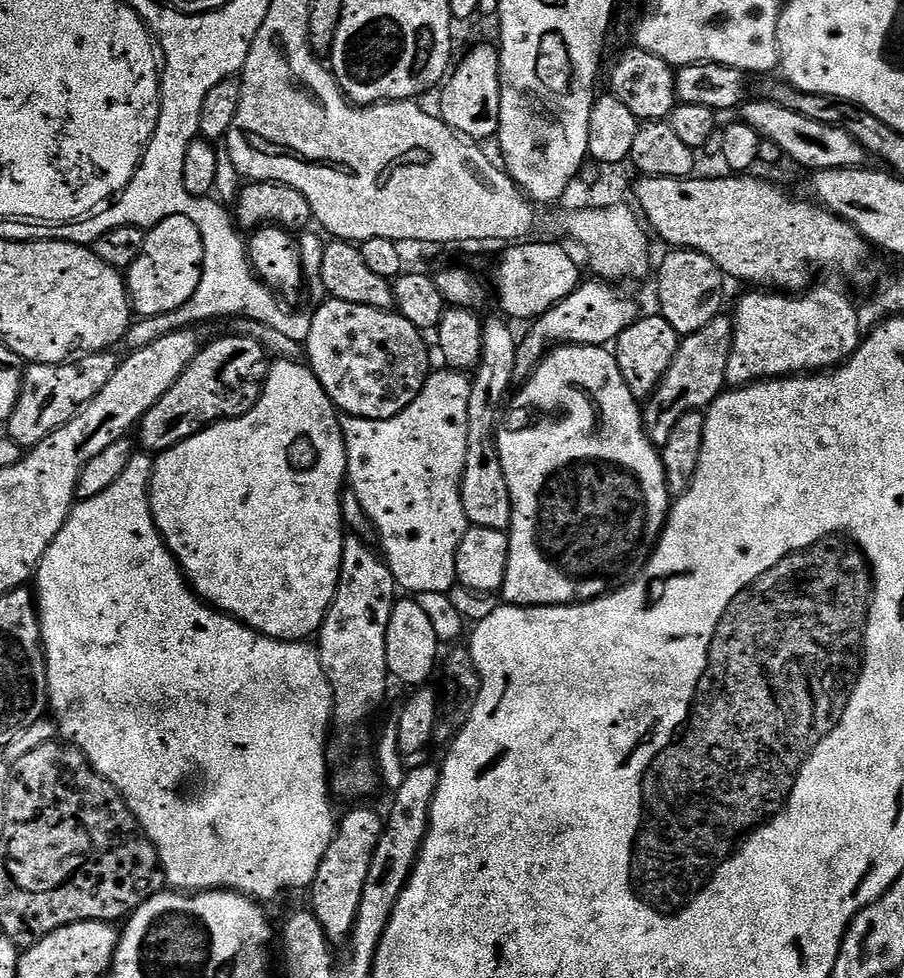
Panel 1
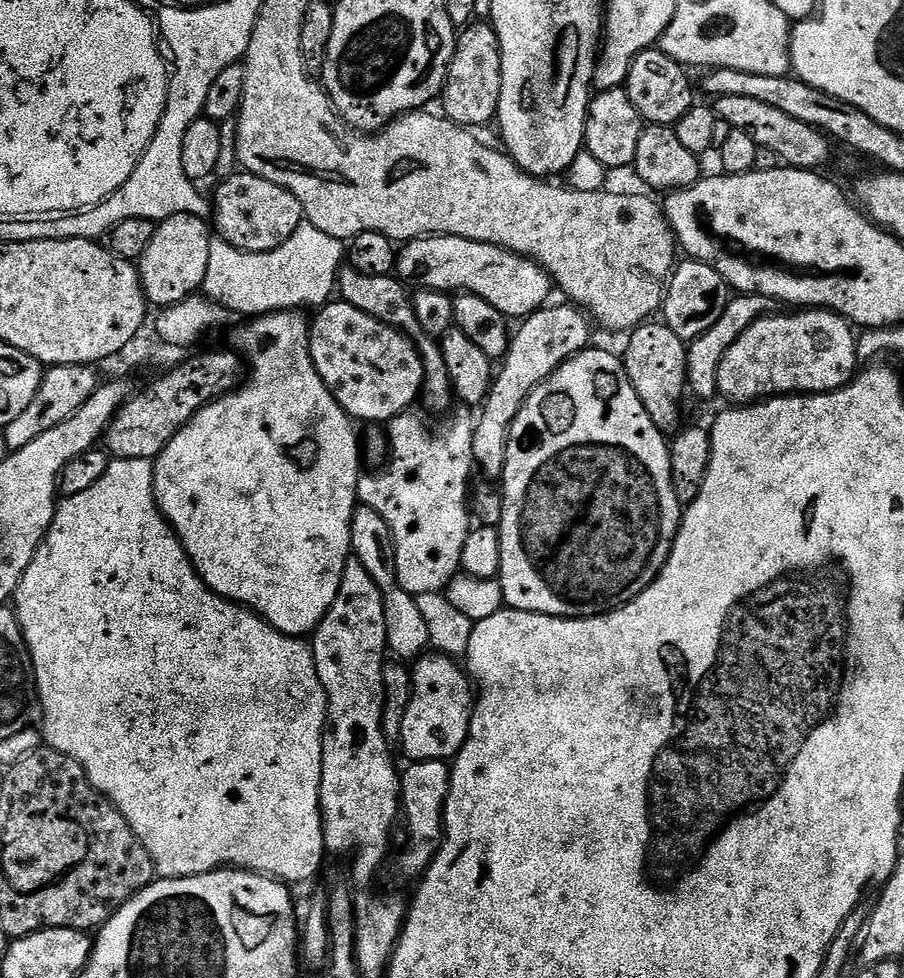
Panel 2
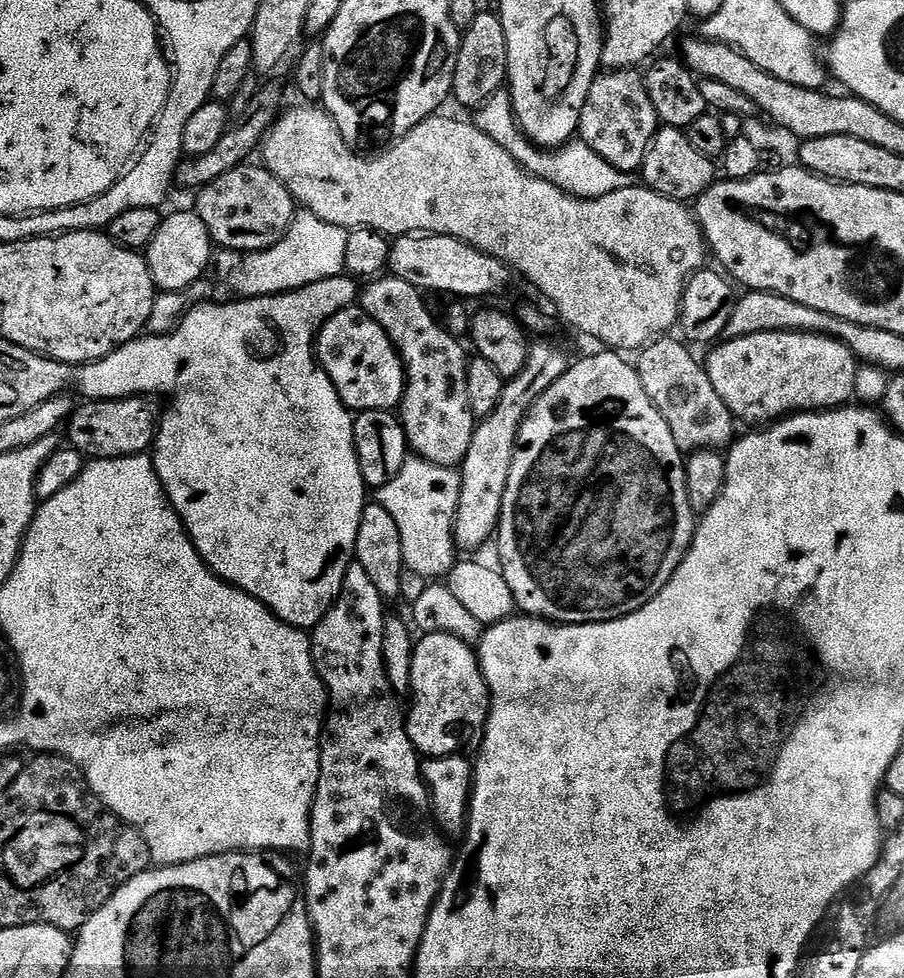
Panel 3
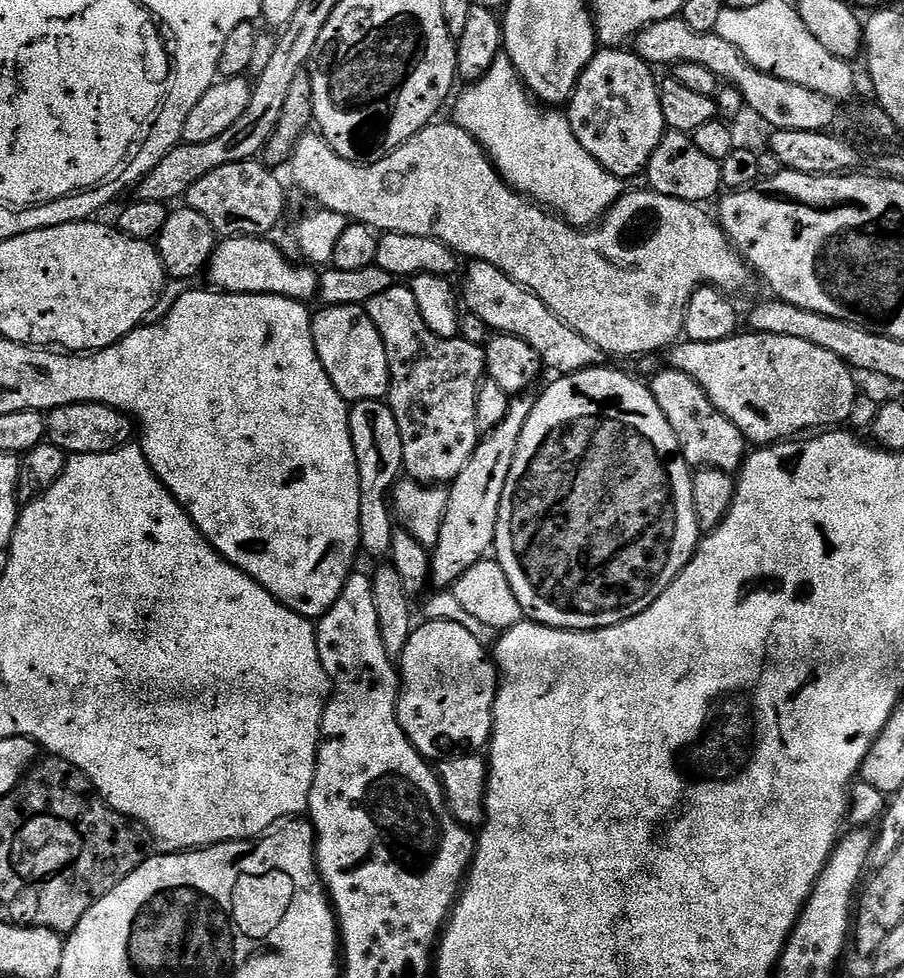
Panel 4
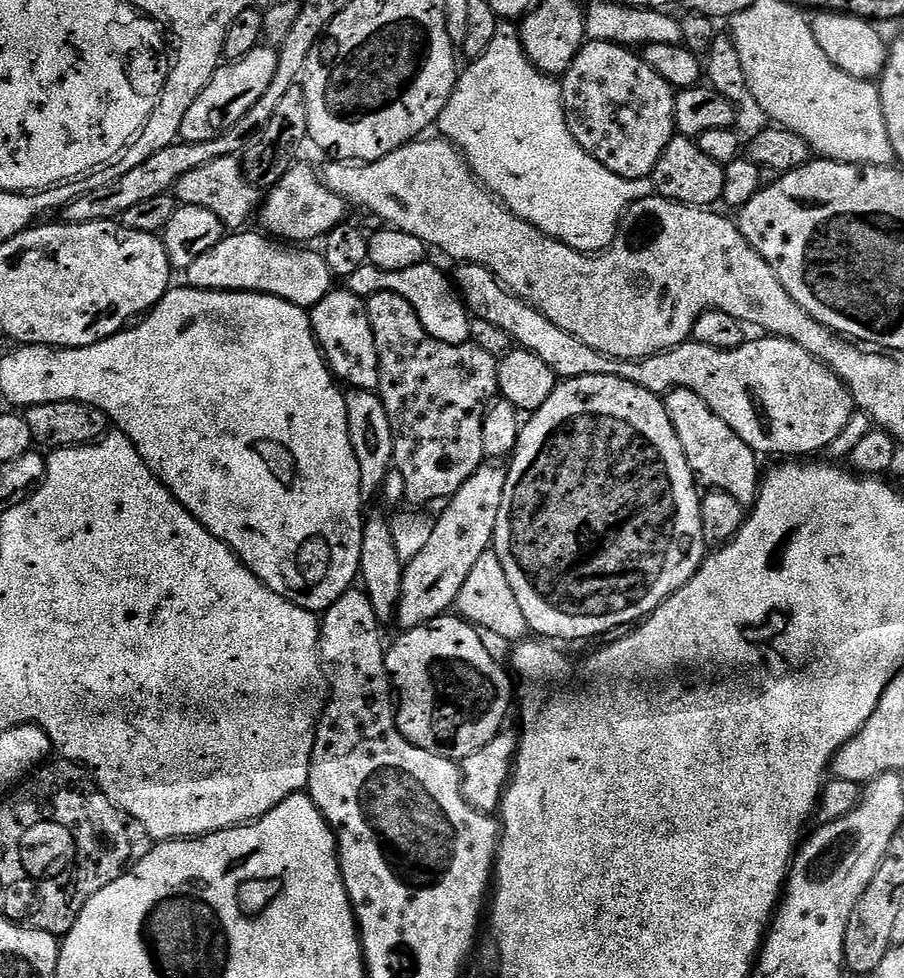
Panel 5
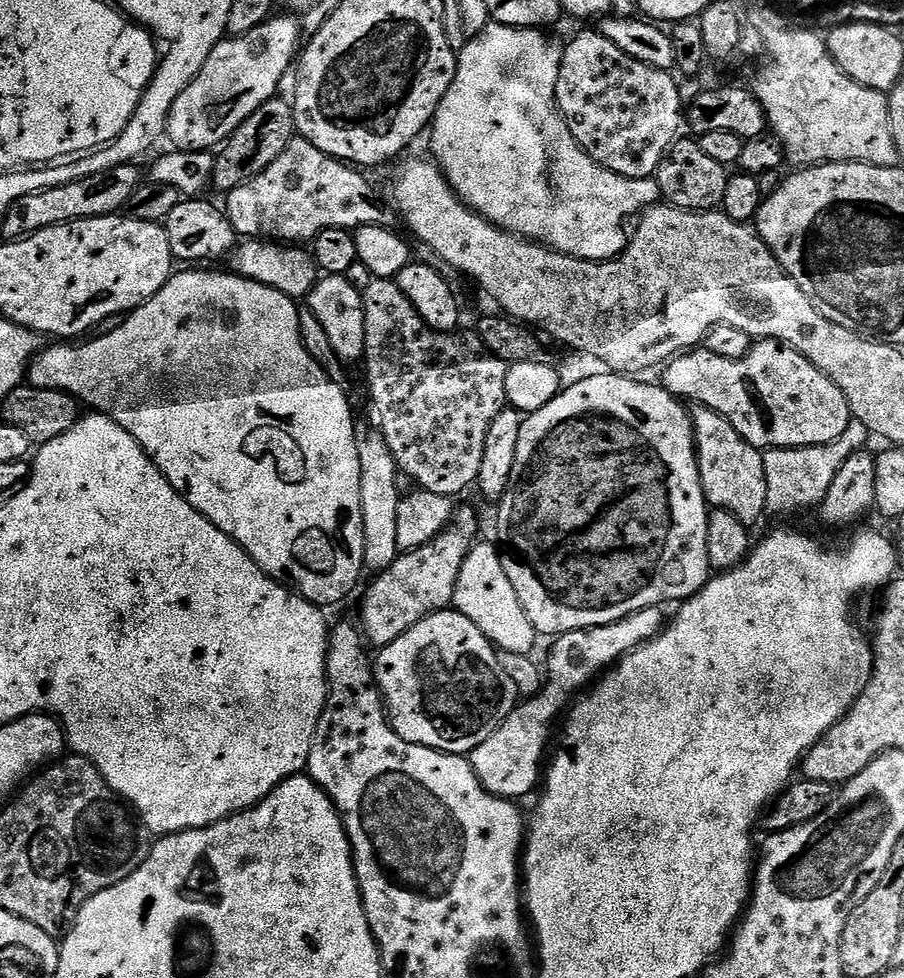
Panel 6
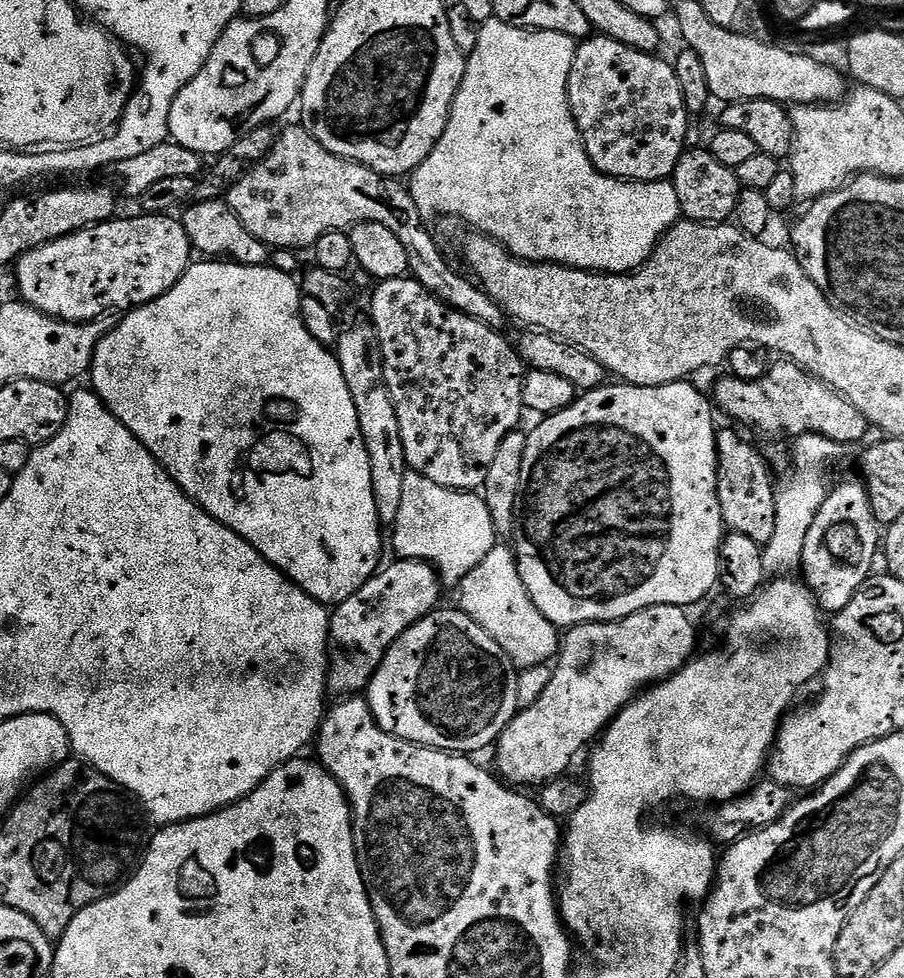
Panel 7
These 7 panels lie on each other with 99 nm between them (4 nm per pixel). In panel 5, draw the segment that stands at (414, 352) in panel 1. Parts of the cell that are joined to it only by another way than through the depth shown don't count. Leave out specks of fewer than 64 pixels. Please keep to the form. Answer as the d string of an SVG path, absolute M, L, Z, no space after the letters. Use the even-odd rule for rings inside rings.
M331 290L310 309L310 319L312 333L333 377L341 385L348 384L349 389L375 393L380 387L380 363L365 297L347 290Z

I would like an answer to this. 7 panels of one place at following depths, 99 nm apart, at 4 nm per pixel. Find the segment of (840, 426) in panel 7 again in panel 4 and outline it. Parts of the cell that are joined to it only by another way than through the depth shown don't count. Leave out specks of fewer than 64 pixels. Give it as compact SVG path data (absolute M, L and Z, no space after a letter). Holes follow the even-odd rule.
M468 260L468 269L464 272L464 294L462 290L462 304L467 315L482 318L485 326L496 334L522 338L526 346L534 349L538 354L541 365L548 368L552 374L569 376L587 368L598 368L605 363L606 354L590 338L582 338L578 330L566 326L558 314L554 314L530 290L526 290L518 282L514 282L498 266L490 266L490 262ZM751 330L745 333L745 336L737 334L718 342L688 340L677 343L667 353L667 363L694 378L698 386L706 390L710 402L714 402L714 406L718 406L718 410L724 412L738 430L742 430L745 440L756 446L788 442L813 430L832 430L850 420L851 408L858 395L857 377L847 362L838 358L838 354L830 354L830 350L814 346L814 342L802 342L802 338L786 338Z

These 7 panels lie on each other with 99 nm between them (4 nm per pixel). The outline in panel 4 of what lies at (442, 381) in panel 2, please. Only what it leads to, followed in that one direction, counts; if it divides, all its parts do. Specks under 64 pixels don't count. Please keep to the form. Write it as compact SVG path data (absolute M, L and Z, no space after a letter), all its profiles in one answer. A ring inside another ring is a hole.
M393 286L370 298L366 307L370 322L378 326L378 334L382 334L382 342L386 346L390 377L386 403L397 420L401 435L403 475L418 484L451 485L458 478L458 474L466 470L466 462L470 462L482 439L482 433L478 430L476 407L478 390L486 376L484 348L474 342L439 337L432 333L422 320L414 294L408 286Z

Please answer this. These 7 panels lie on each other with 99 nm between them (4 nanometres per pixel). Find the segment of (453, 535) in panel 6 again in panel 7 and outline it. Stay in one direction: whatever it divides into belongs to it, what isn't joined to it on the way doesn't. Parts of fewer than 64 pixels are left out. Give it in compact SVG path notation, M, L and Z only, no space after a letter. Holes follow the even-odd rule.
M393 559L393 564L381 567L375 576L366 583L346 602L335 605L328 621L328 687L329 693L337 692L337 697L352 698L363 693L372 681L372 676L378 670L378 666L384 660L388 648L410 626L414 626L422 617L437 611L442 585L435 568L430 564L424 564L420 560Z

